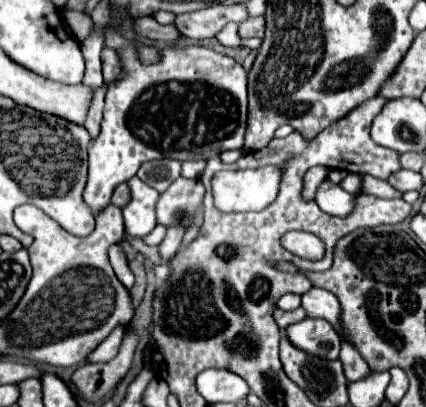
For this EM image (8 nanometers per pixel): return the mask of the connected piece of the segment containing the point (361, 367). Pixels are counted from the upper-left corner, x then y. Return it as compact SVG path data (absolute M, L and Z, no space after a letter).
M342 337L340 361L344 365L344 373L346 373L348 381L360 381L360 379L366 379L368 375L372 375L372 369L368 367L368 363L360 357L360 353L356 353L356 347L352 347L352 343L344 341L344 337Z

